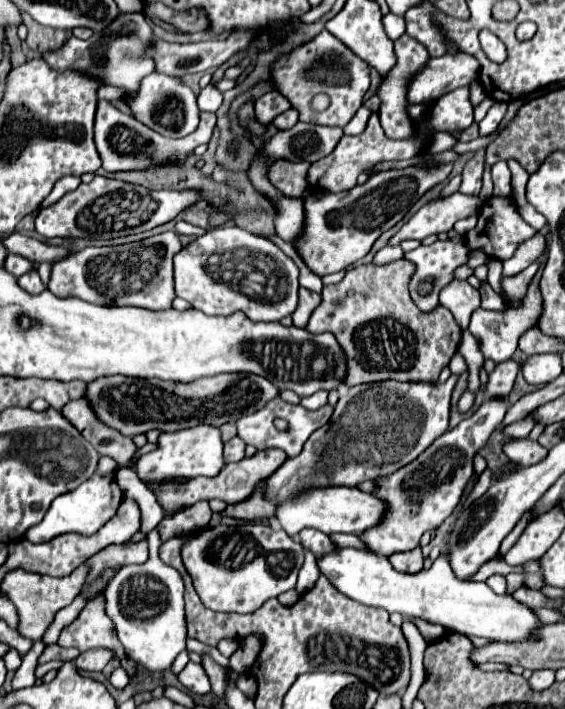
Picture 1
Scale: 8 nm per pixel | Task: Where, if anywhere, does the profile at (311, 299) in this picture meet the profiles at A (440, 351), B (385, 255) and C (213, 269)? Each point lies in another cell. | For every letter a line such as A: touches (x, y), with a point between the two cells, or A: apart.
A: touches (314, 309)
B: apart
C: touches (298, 300)

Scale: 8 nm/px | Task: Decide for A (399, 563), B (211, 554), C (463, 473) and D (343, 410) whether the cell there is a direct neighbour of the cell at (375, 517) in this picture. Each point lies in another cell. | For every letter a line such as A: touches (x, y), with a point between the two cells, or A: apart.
A: apart
B: touches (285, 531)
C: touches (386, 513)
D: touches (287, 500)

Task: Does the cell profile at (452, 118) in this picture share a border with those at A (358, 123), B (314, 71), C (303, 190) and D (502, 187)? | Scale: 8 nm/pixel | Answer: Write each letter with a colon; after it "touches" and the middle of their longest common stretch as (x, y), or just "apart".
A: apart
B: apart
C: apart
D: apart

